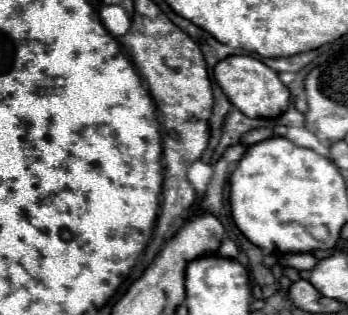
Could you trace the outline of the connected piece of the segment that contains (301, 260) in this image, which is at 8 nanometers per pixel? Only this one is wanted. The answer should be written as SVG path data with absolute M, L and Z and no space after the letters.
M282 254L278 258L278 262L282 266L292 266L292 268L298 268L298 270L310 270L316 266L318 258L312 256L312 254Z

